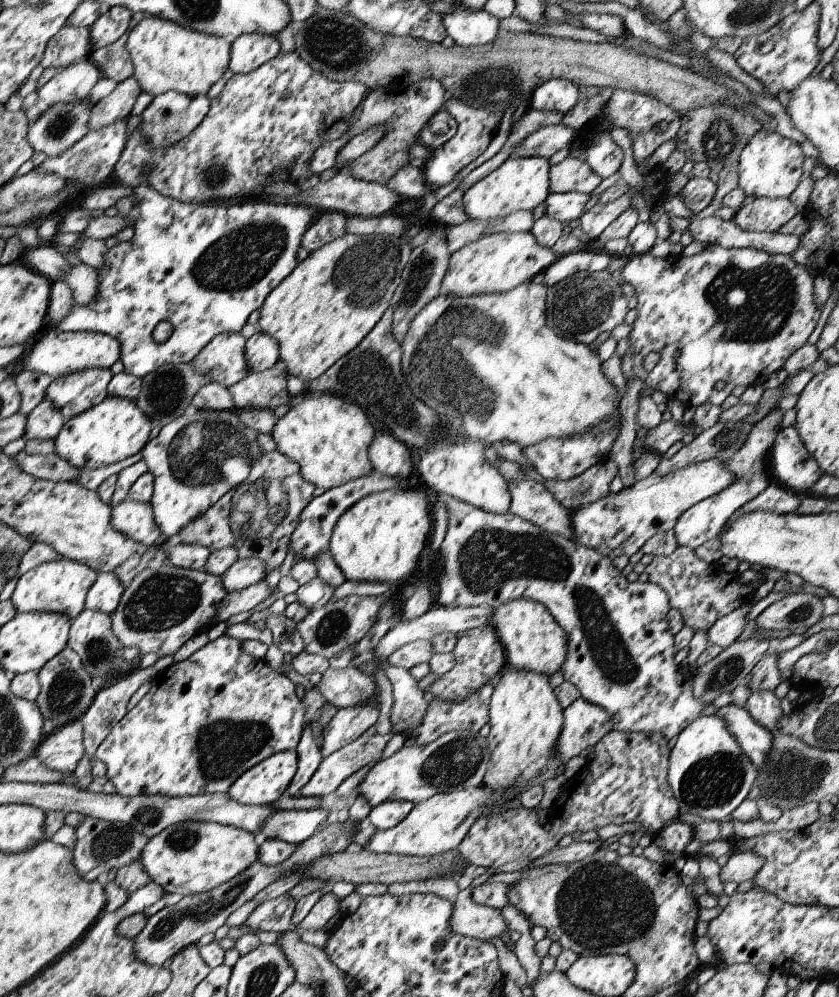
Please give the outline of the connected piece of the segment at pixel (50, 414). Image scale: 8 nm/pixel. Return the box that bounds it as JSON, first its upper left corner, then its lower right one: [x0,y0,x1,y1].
[25,397,65,440]

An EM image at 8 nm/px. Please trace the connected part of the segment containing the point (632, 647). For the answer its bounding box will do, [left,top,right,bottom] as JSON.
[434,497,708,741]

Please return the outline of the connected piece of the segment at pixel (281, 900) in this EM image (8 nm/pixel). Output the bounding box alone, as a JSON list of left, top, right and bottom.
[246,894,297,933]

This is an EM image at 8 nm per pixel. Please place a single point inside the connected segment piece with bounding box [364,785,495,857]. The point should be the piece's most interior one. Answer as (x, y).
(438, 825)

